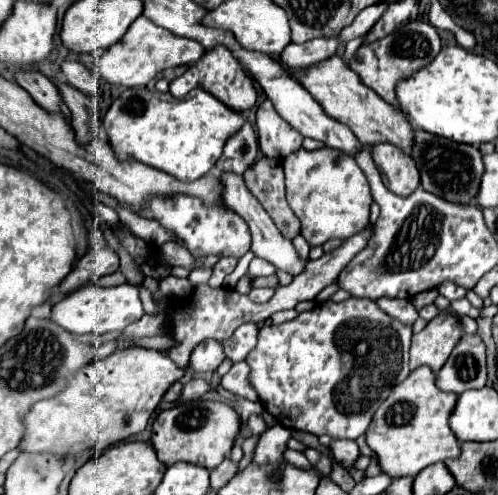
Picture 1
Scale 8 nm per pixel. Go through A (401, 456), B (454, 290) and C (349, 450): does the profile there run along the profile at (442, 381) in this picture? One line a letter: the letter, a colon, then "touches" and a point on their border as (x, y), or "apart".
A: touches (442, 389)
B: apart
C: apart

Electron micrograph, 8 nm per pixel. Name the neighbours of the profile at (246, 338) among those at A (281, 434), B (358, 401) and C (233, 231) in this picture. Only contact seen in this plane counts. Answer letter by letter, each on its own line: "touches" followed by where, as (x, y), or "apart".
A: apart
B: touches (255, 344)
C: apart

